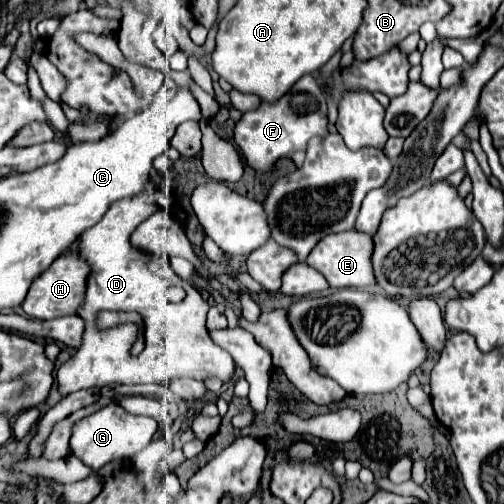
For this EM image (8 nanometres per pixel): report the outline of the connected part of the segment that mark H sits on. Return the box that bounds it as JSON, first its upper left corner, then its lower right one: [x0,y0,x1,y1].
[22,254,92,320]

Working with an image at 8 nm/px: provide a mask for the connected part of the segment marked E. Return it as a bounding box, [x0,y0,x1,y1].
[306,230,376,288]

